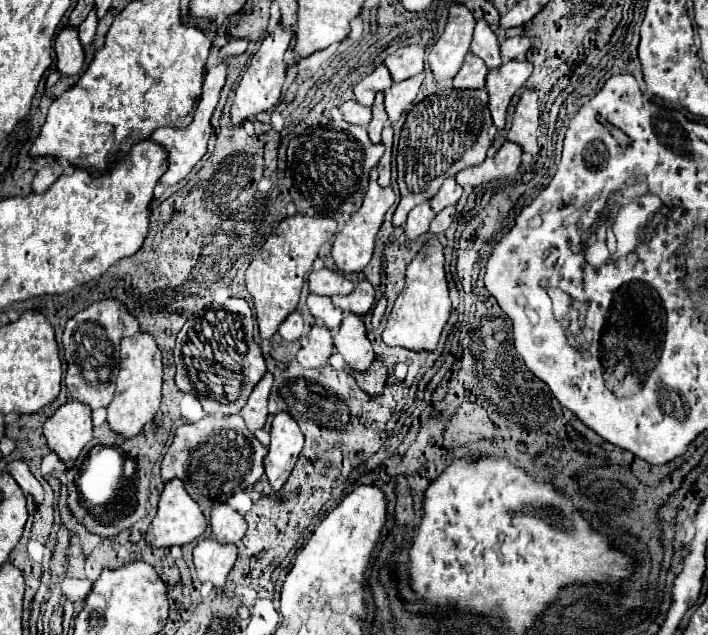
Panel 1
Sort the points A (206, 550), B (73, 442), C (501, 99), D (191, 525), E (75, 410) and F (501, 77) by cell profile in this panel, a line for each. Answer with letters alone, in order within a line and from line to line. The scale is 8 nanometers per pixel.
A
B E
C F
D

